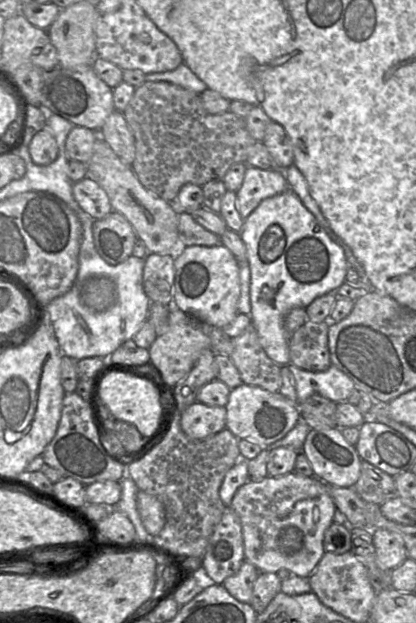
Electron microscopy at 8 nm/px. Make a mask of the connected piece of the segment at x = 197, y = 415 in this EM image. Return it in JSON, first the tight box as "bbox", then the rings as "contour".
{"bbox":[180,401,226,439],"contour":[[[195,401],[183,411],[180,425],[188,437],[204,439],[226,428],[226,408]]]}

